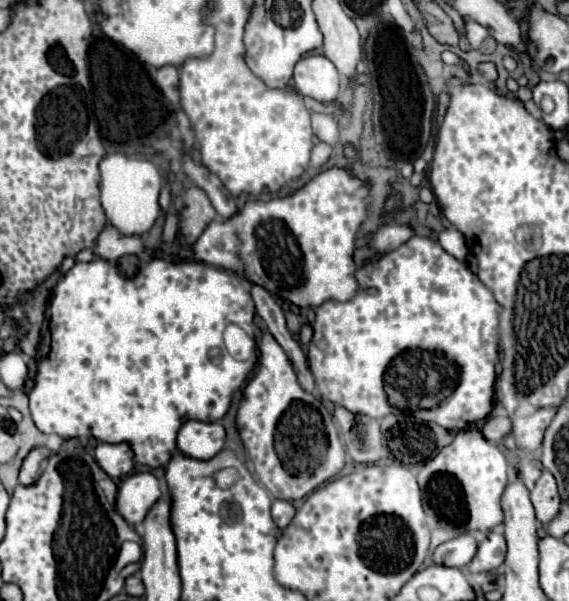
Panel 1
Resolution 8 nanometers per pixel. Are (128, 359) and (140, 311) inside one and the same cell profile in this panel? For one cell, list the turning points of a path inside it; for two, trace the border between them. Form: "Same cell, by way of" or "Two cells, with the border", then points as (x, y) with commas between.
Same cell, by way of (123, 321)

